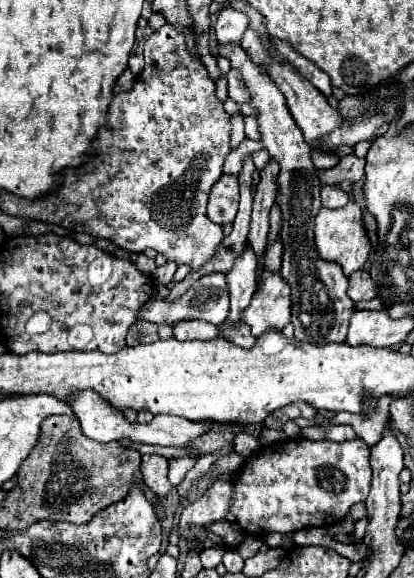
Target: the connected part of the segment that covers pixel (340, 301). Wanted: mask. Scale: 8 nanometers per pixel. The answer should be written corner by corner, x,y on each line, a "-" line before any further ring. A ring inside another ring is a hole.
218,46
218,54
226,56
232,62
232,68
240,70
242,80
252,96
252,104
258,108
258,124
262,132
264,148
270,152
272,160
280,164
278,174
278,206
282,208
282,244
284,244
284,262
282,278
292,288
292,326
296,330
294,338
308,344
328,344
328,342
346,342
350,316
356,312
354,302
348,298
348,276
342,272
342,266
336,262
324,262
316,254
316,244
312,238
314,218
320,210
320,182
318,172
310,160
312,148
304,142
300,128
296,126
284,94
276,88
272,78
260,72
260,68
248,58
242,46

